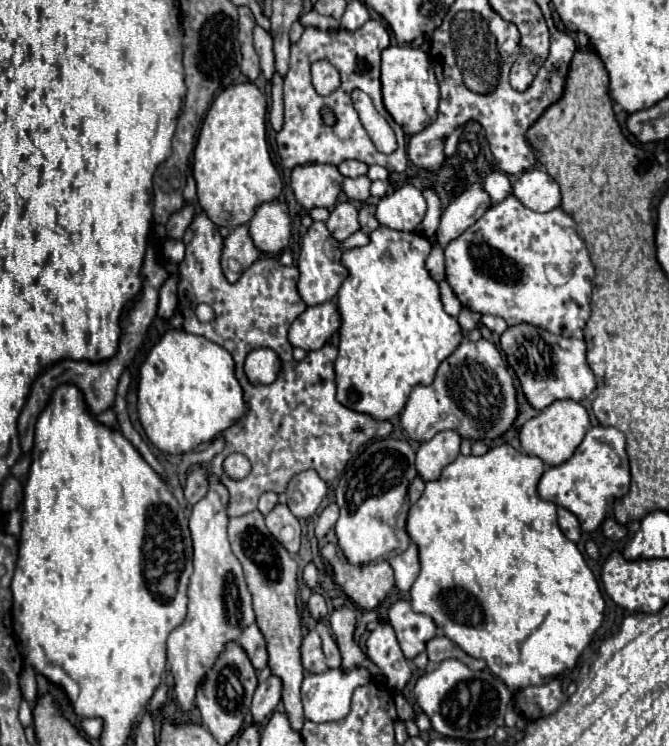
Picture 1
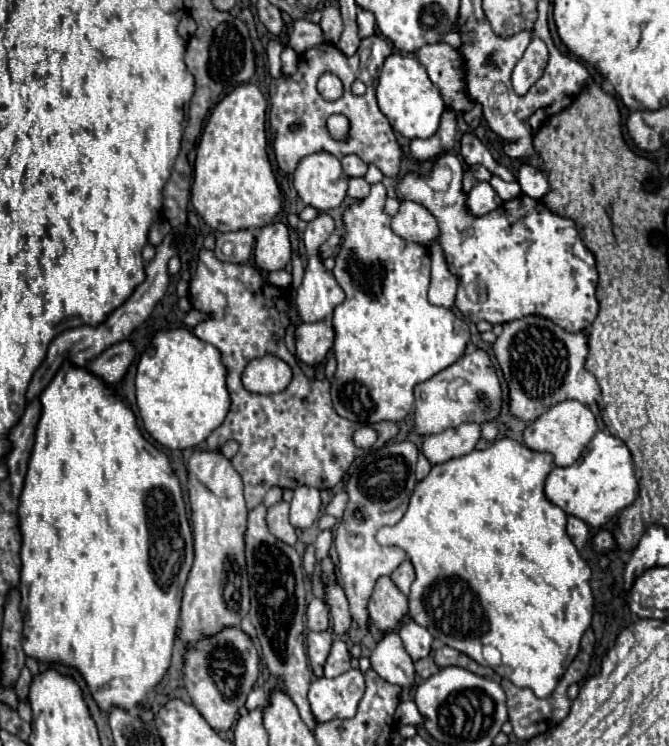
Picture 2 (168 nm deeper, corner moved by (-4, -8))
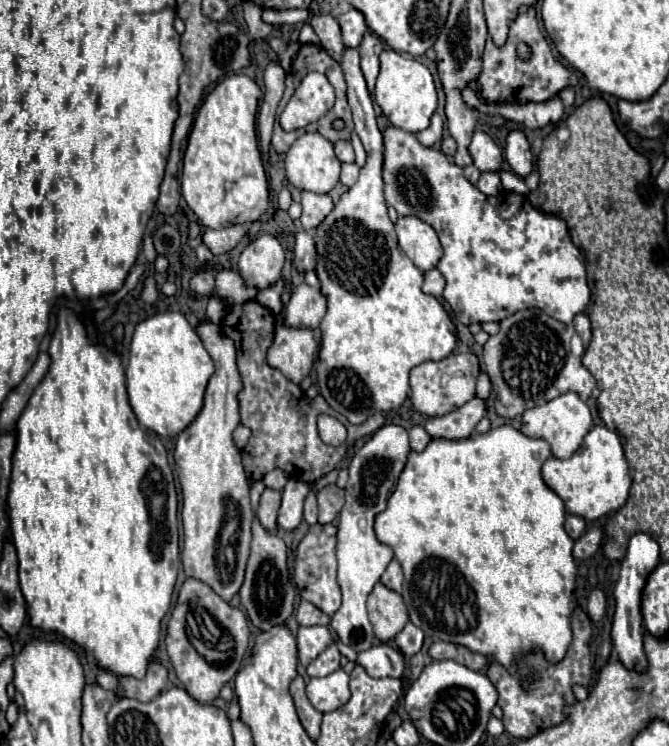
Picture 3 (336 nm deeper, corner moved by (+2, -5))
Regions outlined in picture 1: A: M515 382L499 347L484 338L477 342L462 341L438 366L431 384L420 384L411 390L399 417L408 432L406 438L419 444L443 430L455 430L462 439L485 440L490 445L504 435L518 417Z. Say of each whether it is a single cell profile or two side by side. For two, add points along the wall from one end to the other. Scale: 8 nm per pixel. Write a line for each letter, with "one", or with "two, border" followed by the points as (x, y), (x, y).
A: one

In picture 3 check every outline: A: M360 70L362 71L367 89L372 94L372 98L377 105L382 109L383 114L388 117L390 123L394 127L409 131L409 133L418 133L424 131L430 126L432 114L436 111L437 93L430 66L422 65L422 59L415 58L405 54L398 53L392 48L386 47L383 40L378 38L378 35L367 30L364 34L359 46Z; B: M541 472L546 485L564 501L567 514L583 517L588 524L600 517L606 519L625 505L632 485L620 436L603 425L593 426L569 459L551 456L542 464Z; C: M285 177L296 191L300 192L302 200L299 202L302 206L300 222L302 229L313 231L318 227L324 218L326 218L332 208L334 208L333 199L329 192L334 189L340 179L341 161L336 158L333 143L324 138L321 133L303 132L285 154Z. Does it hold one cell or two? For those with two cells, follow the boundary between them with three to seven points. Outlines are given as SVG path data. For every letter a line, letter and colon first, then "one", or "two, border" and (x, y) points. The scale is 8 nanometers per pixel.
A: two, border (384, 45), (378, 55), (378, 73), (374, 81), (372, 94)
B: one
C: two, border (298, 191), (303, 189), (328, 193)

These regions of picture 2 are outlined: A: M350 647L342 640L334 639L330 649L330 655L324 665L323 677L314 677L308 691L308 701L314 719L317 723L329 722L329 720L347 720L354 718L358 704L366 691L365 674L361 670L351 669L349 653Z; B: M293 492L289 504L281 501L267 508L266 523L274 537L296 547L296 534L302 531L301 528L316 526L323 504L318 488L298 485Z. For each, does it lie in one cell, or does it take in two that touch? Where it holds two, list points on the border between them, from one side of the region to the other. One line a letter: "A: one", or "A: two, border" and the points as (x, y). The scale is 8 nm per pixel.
A: two, border (351, 669), (334, 677), (323, 677)
B: two, border (289, 504), (289, 522), (298, 531)

